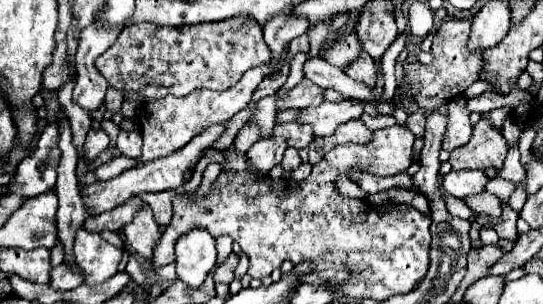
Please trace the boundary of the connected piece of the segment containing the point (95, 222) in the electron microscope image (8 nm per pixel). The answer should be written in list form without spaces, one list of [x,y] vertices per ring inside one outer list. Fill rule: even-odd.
[[[129,198],[125,204],[109,210],[109,212],[103,212],[99,216],[91,216],[87,218],[87,222],[83,224],[83,228],[91,230],[91,232],[101,232],[101,230],[121,230],[127,222],[131,222],[133,214],[141,208],[143,200],[141,198]]]

